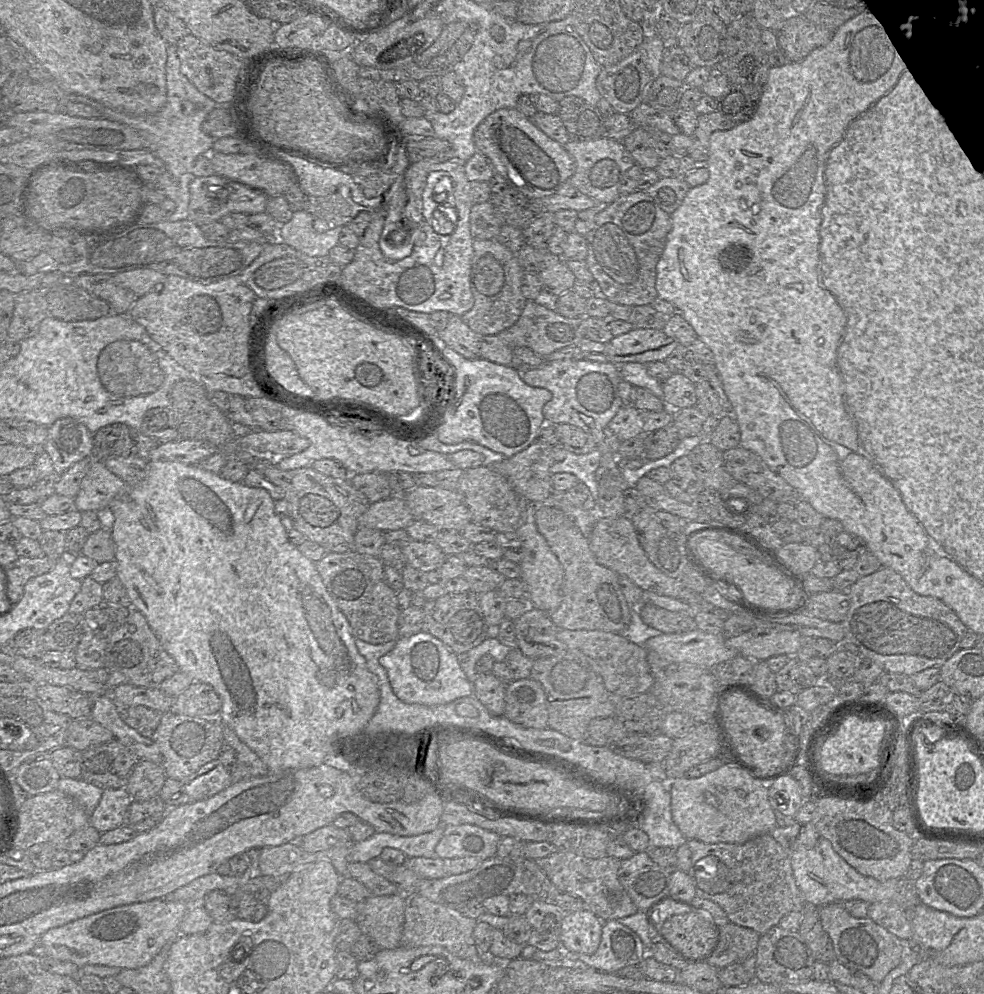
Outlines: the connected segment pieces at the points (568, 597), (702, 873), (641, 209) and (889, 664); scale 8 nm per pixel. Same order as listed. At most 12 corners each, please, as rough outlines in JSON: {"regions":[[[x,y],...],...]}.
{"regions":[[[536,505],[538,531],[564,570],[550,613],[566,630],[623,633],[631,607],[563,511]],[[770,834],[687,840],[696,896],[763,935],[807,902]],[[641,189],[597,209],[585,262],[597,293],[658,297],[671,215]],[[891,568],[847,590],[844,642],[885,672],[941,667],[968,628]]]}

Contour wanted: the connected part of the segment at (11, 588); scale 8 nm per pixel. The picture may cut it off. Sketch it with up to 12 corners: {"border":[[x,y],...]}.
{"border":[[19,557],[7,567],[12,602],[26,584],[51,571],[58,560]]}

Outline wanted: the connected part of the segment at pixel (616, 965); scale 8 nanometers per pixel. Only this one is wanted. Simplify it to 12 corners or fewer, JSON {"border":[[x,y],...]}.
{"border":[[617,920],[603,922],[591,955],[563,953],[563,963],[605,973],[639,965],[647,948]]}

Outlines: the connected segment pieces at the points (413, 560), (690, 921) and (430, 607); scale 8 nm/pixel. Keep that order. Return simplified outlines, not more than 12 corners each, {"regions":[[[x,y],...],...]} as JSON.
{"regions":[[[411,540],[400,548],[406,566],[437,570],[445,555],[433,542]],[[690,912],[669,917],[664,938],[690,957],[716,940],[714,927]],[[471,590],[427,600],[422,631],[457,655],[488,638]]]}

